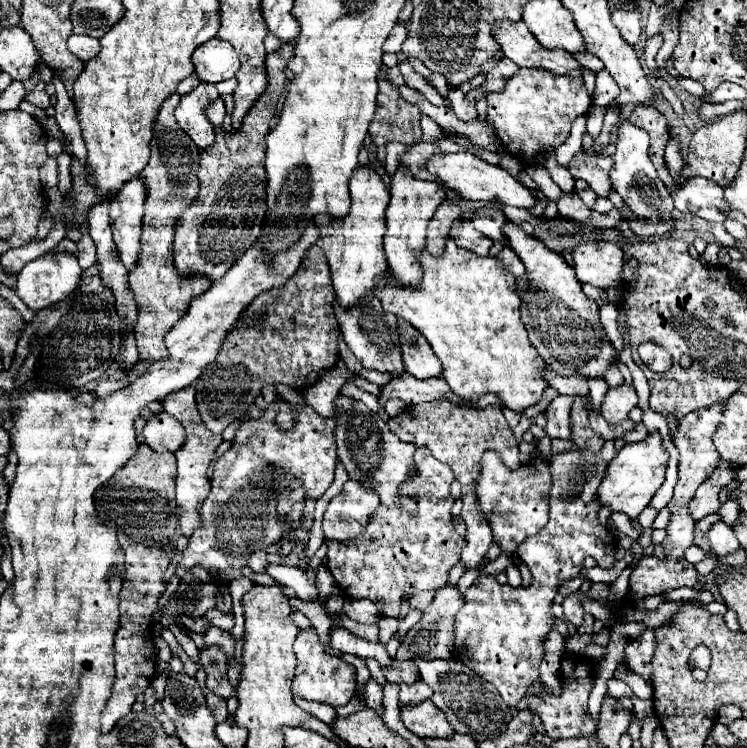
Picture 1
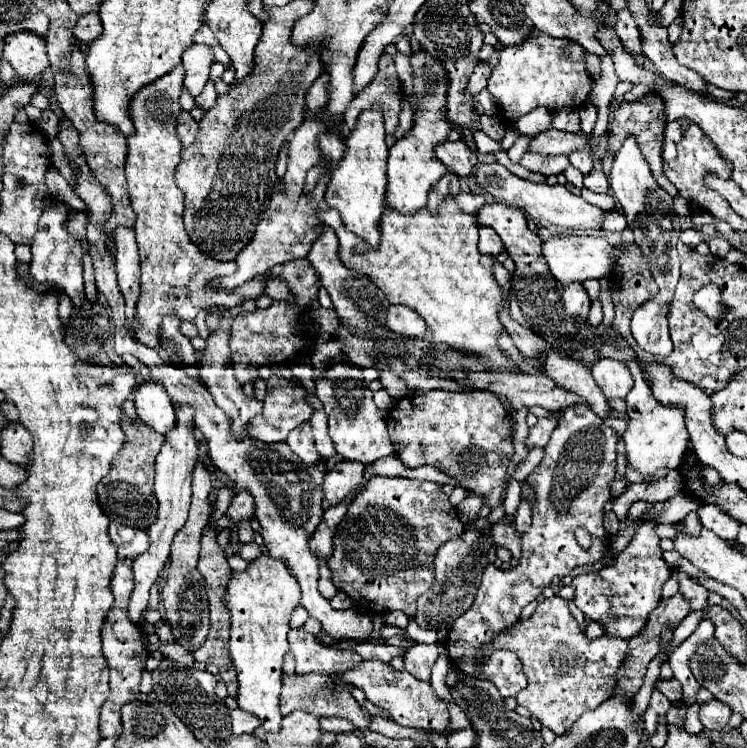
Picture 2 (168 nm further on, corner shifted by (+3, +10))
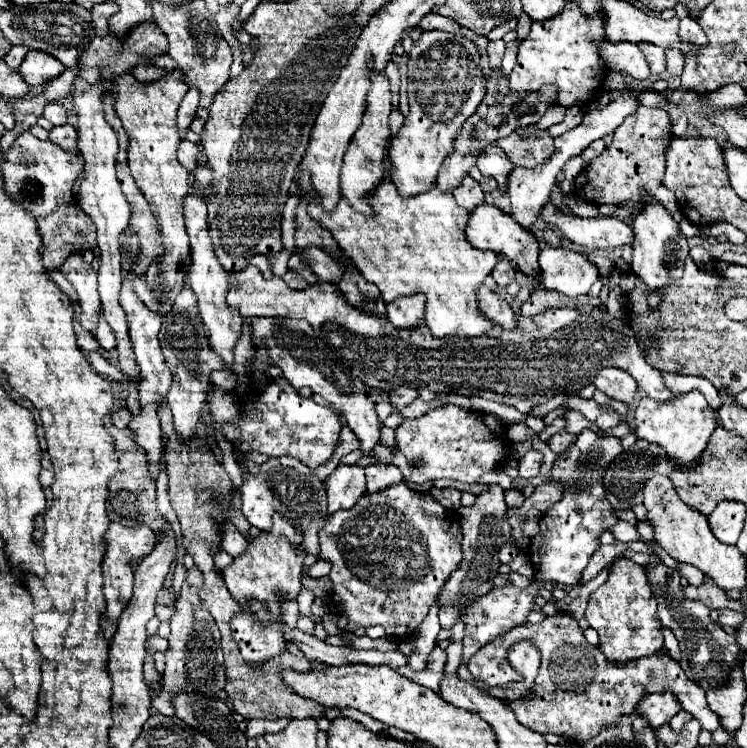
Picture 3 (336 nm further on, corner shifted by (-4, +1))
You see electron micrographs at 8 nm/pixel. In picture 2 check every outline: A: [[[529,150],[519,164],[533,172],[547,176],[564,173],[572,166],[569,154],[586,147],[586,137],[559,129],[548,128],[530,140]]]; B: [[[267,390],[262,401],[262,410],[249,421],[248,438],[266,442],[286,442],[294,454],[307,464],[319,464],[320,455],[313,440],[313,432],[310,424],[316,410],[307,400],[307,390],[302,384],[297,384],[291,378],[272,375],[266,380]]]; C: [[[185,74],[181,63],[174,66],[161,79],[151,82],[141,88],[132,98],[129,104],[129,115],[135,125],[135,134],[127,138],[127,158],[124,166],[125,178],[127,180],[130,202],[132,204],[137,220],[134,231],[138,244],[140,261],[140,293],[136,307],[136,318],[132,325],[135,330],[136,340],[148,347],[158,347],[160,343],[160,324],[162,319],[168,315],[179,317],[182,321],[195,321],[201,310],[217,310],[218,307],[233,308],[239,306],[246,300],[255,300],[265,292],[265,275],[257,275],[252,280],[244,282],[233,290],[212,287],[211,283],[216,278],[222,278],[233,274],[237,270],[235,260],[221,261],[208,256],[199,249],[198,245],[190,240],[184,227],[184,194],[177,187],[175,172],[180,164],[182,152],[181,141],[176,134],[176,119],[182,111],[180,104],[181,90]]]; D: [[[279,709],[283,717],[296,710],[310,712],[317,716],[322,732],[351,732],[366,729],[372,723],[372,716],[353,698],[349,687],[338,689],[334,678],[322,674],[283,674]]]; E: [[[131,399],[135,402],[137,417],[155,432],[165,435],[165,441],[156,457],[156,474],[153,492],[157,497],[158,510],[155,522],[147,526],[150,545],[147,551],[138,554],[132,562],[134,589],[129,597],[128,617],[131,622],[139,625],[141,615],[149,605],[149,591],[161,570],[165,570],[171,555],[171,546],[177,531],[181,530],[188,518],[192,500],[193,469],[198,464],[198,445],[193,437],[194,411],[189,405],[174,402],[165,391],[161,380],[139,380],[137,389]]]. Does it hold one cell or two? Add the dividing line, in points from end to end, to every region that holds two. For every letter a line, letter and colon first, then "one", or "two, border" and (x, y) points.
A: two, border (528, 151), (539, 154), (564, 154), (568, 157)
B: two, border (309, 423), (302, 422), (294, 428), (287, 435), (286, 441)
C: one
D: two, border (318, 717), (320, 715), (337, 715), (349, 719), (358, 728)
E: two, border (172, 401), (175, 421), (174, 425), (165, 435)

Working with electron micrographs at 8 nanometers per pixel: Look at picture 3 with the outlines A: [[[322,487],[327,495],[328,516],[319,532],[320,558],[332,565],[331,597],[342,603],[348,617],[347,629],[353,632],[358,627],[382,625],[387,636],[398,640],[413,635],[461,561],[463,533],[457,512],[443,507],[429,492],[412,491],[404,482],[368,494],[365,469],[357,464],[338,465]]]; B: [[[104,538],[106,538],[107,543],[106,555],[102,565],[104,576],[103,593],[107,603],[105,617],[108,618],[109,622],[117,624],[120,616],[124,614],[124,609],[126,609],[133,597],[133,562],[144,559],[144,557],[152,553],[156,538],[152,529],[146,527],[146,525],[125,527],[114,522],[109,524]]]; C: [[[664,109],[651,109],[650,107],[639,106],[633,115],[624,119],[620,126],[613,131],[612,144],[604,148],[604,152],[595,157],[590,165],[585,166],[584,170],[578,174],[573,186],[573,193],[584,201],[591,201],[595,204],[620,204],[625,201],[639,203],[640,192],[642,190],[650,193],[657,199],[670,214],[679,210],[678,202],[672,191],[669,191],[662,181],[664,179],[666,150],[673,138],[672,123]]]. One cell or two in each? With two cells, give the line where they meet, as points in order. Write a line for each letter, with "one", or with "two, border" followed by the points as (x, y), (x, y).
A: two, border (365, 491), (350, 508), (328, 514)
B: one
C: one

